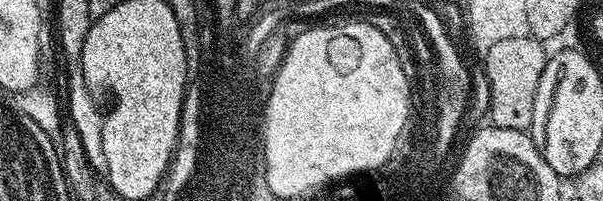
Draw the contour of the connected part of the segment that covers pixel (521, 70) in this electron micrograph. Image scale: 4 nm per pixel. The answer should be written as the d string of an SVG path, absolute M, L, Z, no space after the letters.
M530 36L503 39L492 45L483 56L485 78L489 81L488 121L499 128L528 131L535 112L535 88L547 57L546 43Z

